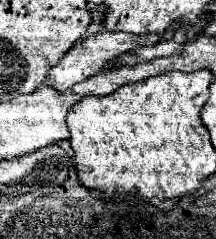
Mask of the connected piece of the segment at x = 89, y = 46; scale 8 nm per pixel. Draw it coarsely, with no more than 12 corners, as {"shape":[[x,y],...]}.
{"shape":[[104,31],[72,45],[48,73],[62,91],[112,67],[120,55],[172,39]]}

